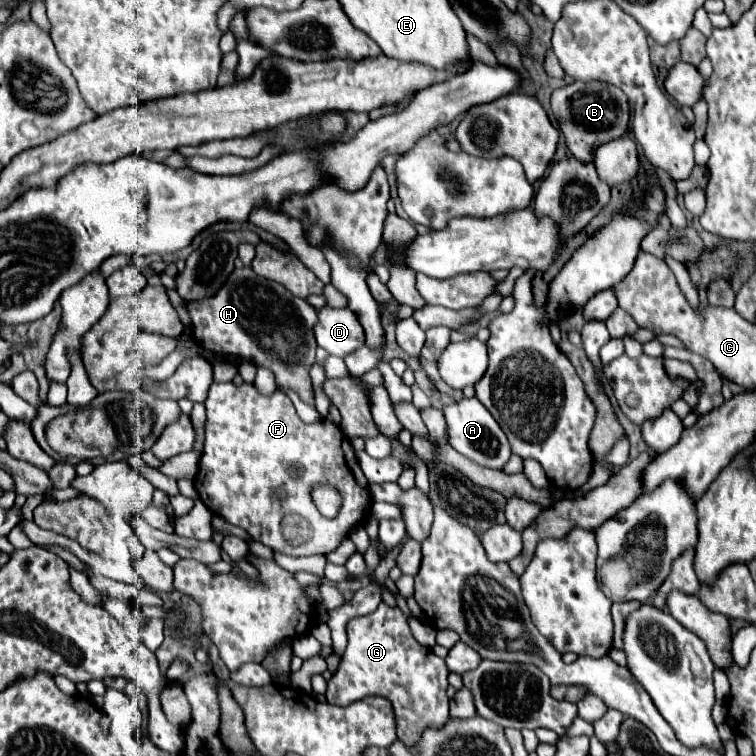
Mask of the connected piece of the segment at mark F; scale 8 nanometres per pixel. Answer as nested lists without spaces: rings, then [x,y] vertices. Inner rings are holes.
[[[212,383],[204,405],[208,413],[206,441],[198,473],[194,477],[194,487],[200,501],[214,515],[218,513],[228,523],[248,531],[254,541],[260,541],[272,551],[290,557],[326,555],[338,547],[352,527],[364,523],[364,515],[372,505],[368,479],[358,465],[348,437],[338,427],[324,421],[314,425],[302,423],[286,393],[276,391],[274,395],[266,397],[250,383],[244,383],[242,387],[232,383]],[[316,481],[328,481],[328,485],[336,485],[336,489],[340,489],[340,497],[344,497],[340,513],[332,519],[324,517],[316,505],[312,505],[312,497],[308,497],[308,489],[312,489]]]

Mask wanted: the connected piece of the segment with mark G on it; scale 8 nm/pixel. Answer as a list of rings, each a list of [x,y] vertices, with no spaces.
[[[382,601],[376,611],[348,621],[348,647],[338,671],[328,681],[326,699],[332,705],[346,707],[366,695],[384,695],[394,707],[398,739],[412,751],[424,729],[442,729],[448,723],[448,673],[444,659],[412,637],[404,613]]]

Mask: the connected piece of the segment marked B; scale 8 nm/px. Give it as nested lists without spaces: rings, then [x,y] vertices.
[[[574,81],[562,89],[552,93],[552,111],[558,117],[560,131],[566,137],[566,145],[572,155],[580,161],[592,161],[596,149],[602,143],[618,139],[628,129],[630,119],[630,105],[628,97],[616,89],[616,85],[608,85],[602,81]]]

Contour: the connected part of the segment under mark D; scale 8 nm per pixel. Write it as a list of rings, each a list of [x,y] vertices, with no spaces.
[[[334,307],[320,309],[314,335],[316,343],[322,349],[342,359],[366,345],[364,329],[350,309],[334,309]]]

